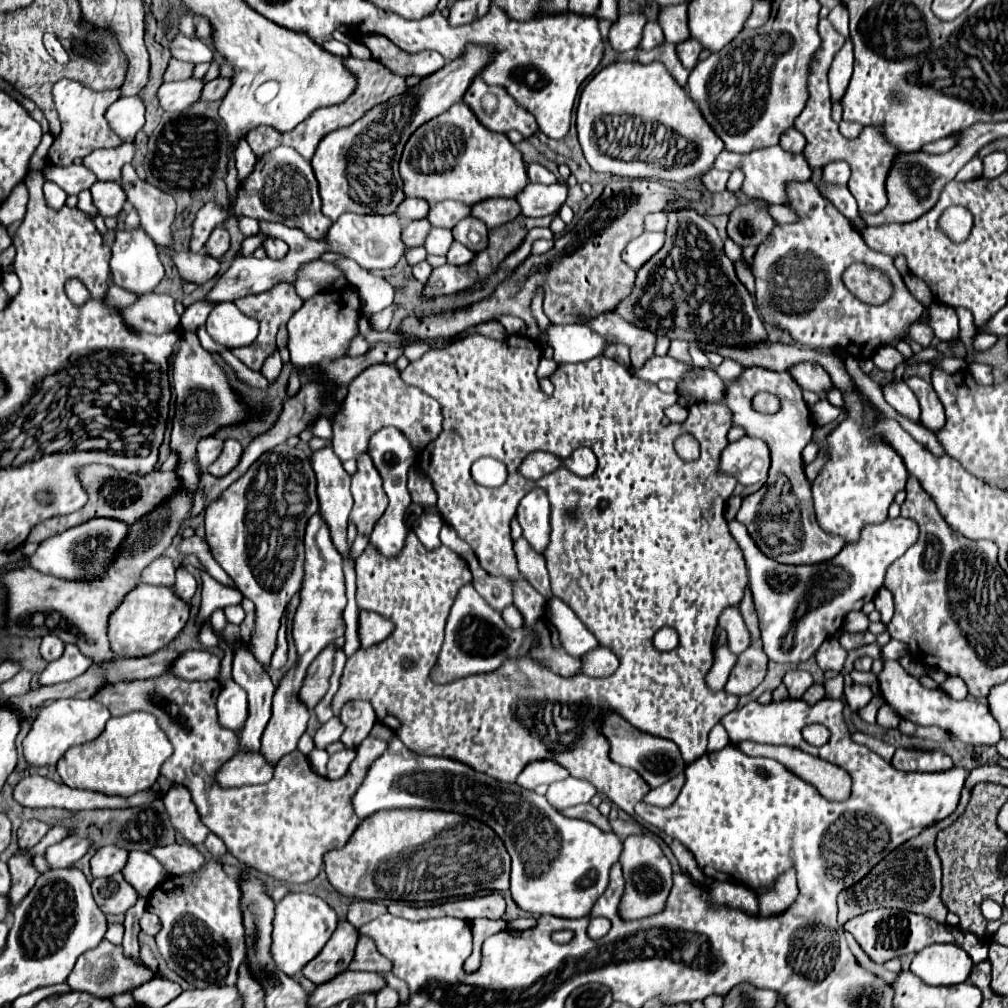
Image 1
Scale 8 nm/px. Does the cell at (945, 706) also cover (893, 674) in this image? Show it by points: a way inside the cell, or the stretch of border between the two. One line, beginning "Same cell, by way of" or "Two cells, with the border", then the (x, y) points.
Same cell, by way of (939, 706), (907, 703)

